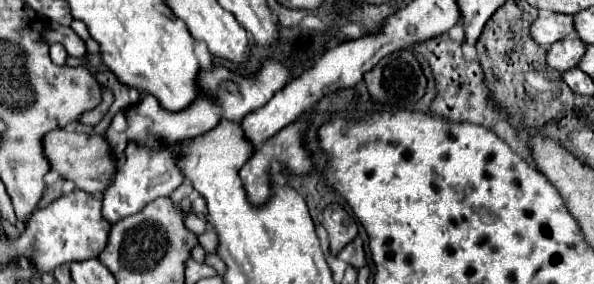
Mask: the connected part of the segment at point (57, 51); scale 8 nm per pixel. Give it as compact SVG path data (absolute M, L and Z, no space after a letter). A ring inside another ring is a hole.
M52 44L49 48L49 53L54 63L58 65L65 65L68 54L62 44Z

